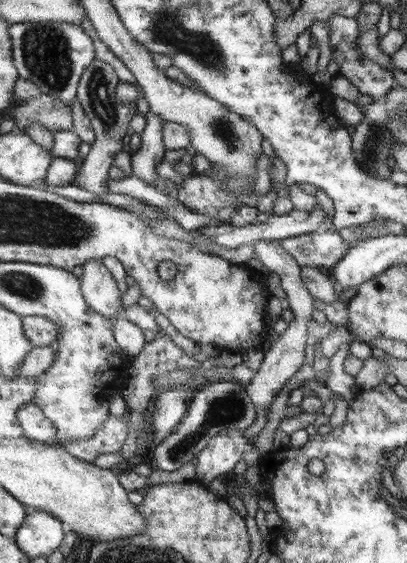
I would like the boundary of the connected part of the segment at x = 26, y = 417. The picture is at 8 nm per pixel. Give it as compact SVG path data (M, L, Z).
M34 403L22 405L16 415L24 431L24 437L40 443L56 443L58 430L54 423L48 420L44 413Z

